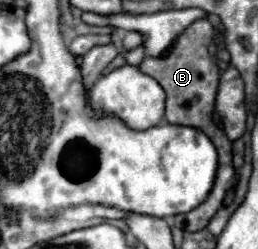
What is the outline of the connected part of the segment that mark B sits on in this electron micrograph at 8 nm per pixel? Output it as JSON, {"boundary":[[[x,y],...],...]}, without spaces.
{"boundary":[[[197,20],[193,22],[175,42],[173,46],[157,58],[145,58],[137,70],[155,78],[161,88],[167,94],[165,100],[165,120],[169,124],[187,124],[193,128],[203,130],[211,142],[217,148],[219,154],[219,168],[217,168],[217,176],[215,176],[215,184],[207,196],[207,200],[203,204],[199,204],[195,210],[187,212],[187,214],[177,214],[173,218],[173,226],[185,230],[185,232],[197,232],[203,230],[209,220],[217,214],[217,210],[223,204],[225,194],[235,186],[237,176],[235,176],[235,168],[231,162],[231,140],[227,138],[227,134],[213,122],[213,104],[215,104],[215,94],[217,94],[217,82],[219,82],[219,68],[215,66],[213,58],[209,56],[209,44],[213,40],[213,26],[209,24],[209,20]]]}

